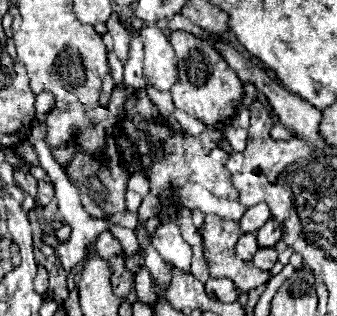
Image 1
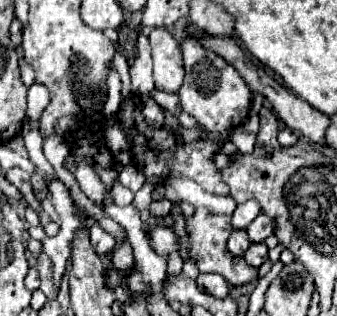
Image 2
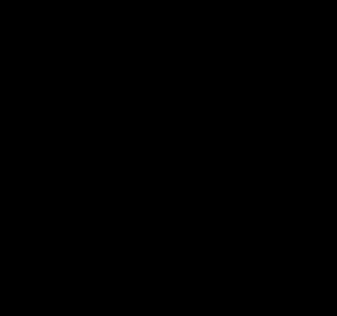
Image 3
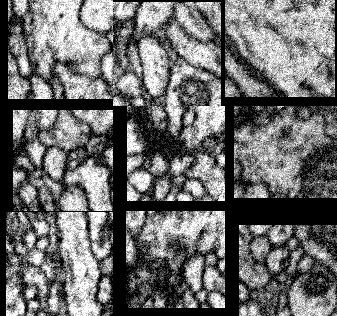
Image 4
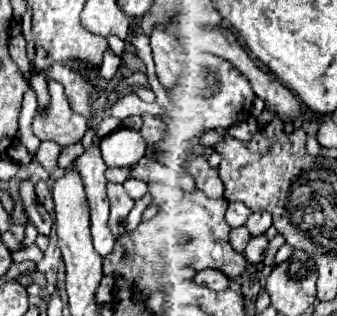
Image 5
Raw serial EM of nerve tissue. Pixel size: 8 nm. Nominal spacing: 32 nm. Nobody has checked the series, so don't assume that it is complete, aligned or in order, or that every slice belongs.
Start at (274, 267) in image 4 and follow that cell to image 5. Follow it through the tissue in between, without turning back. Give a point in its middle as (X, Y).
(256, 252)

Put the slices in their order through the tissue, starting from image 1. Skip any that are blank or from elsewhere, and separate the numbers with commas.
1, 2, 4, 5

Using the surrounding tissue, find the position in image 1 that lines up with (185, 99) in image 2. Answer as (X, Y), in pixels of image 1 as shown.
(177, 94)

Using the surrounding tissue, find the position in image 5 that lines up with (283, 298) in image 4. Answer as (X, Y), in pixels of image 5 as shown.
(262, 288)

